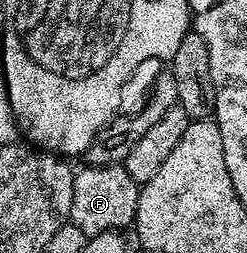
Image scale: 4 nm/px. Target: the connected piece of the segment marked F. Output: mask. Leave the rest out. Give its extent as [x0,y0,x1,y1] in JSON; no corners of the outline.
[70,164,140,237]

